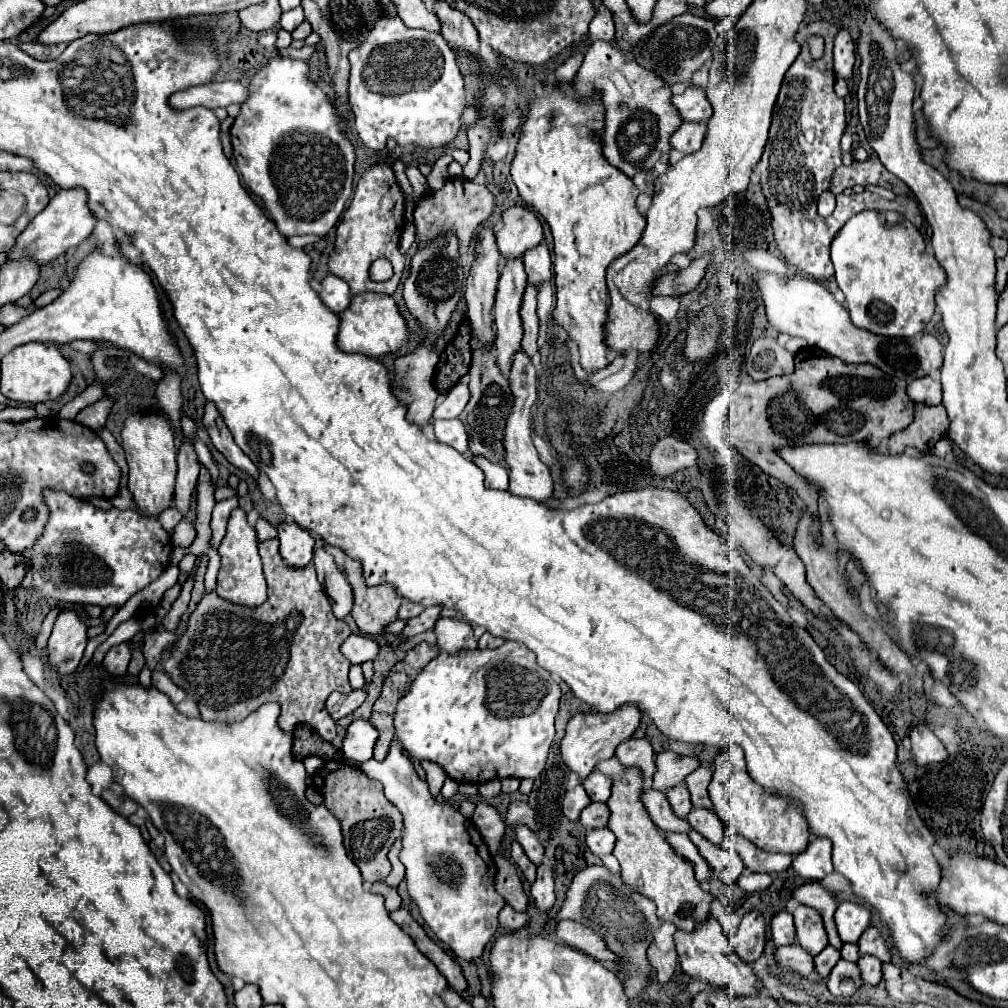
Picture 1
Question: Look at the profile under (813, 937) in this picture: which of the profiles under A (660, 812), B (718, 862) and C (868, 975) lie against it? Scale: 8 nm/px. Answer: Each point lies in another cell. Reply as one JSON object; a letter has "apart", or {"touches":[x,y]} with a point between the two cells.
{"A":"apart","B":"apart","C":"apart"}

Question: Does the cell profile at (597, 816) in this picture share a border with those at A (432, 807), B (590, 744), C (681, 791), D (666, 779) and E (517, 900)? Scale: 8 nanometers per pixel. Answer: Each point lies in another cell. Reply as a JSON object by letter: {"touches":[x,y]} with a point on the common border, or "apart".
{"A":"apart","B":"apart","C":"apart","D":"apart","E":"apart"}

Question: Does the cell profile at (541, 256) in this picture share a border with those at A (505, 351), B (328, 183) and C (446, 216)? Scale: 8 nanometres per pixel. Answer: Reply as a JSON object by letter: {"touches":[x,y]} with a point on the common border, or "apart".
{"A":{"touches":[525,272]},"B":"apart","C":"apart"}

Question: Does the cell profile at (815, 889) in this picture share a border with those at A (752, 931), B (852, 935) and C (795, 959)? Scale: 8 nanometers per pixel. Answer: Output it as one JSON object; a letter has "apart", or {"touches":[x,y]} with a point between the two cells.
{"A":"apart","B":{"touches":[835,924]},"C":"apart"}

